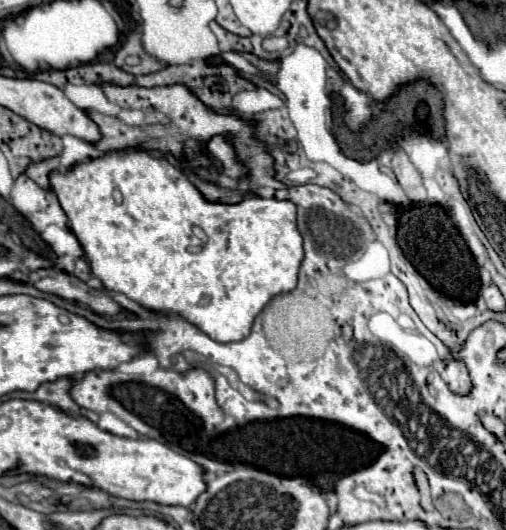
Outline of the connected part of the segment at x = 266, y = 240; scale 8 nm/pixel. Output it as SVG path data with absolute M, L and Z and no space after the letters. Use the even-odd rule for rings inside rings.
M110 152L104 154L102 158L90 160L86 164L76 164L70 170L66 170L64 174L60 172L52 172L52 190L56 192L62 210L68 216L68 226L74 232L74 236L78 238L78 242L84 248L84 254L90 262L90 270L96 278L102 280L104 288L112 290L112 292L120 292L124 296L128 296L130 300L138 302L140 306L154 310L154 312L172 312L178 314L180 318L184 318L186 322L194 324L196 328L200 328L204 334L208 334L212 340L216 342L236 342L236 340L244 340L250 334L252 322L254 318L260 314L260 310L278 294L290 292L296 288L296 280L298 280L298 268L300 262L304 258L304 250L302 250L302 236L298 232L296 226L296 206L292 202L280 202L280 200L264 200L264 198L246 198L244 202L236 204L236 206L224 206L224 204L210 204L206 202L200 192L194 188L194 184L174 166L168 164L164 158L156 158L148 152L132 152L130 156L122 156L120 152ZM120 190L122 194L122 204L116 206L112 192Z

